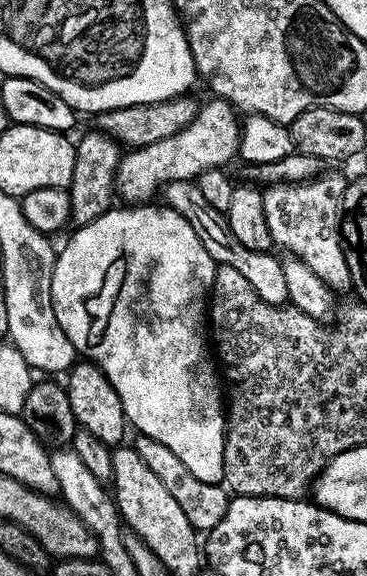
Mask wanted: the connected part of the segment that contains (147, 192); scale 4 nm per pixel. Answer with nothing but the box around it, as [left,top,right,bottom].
[115,99,241,203]

